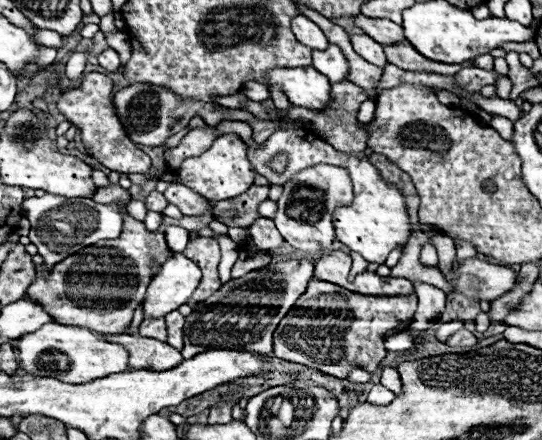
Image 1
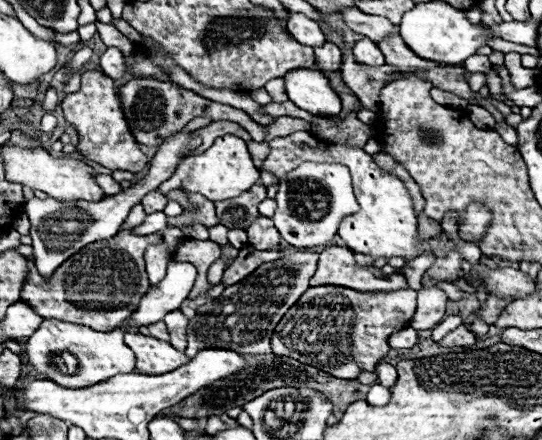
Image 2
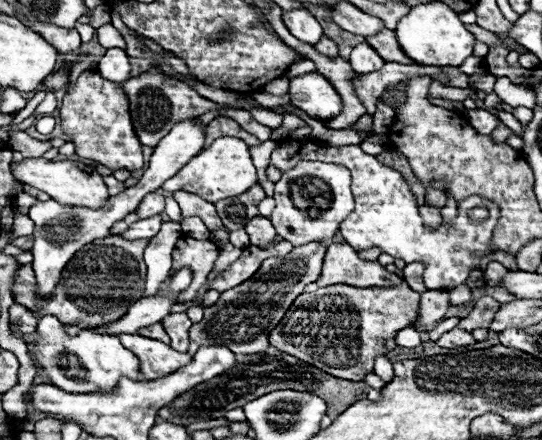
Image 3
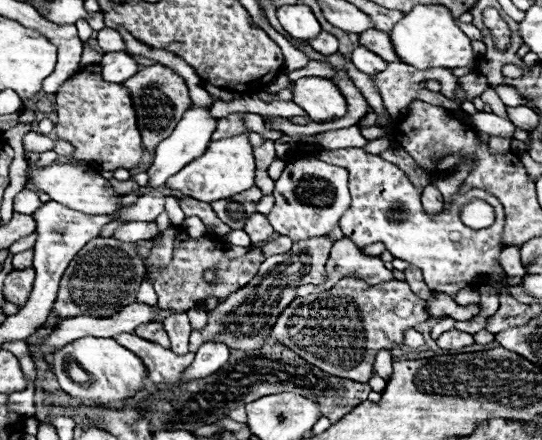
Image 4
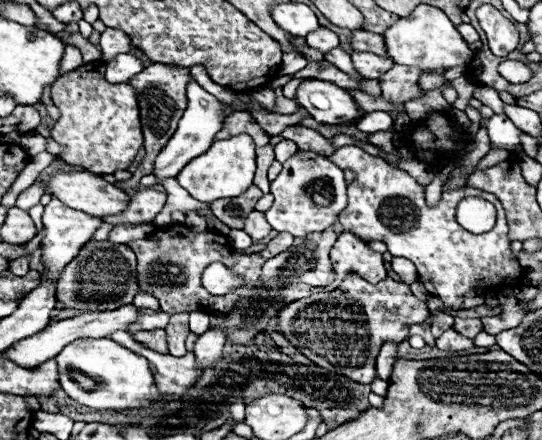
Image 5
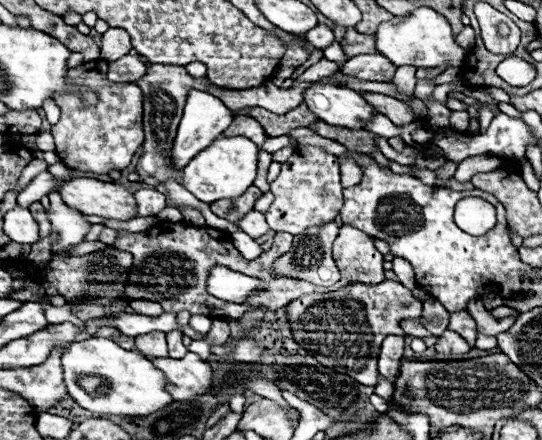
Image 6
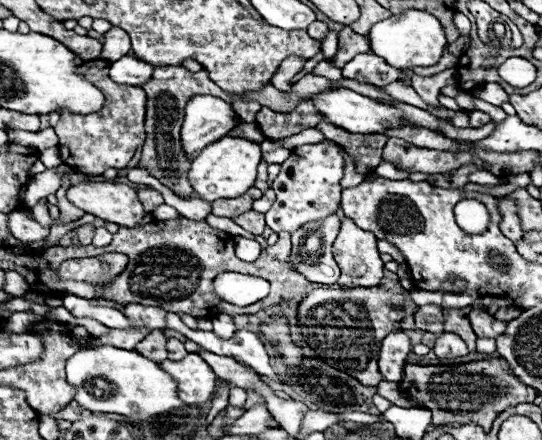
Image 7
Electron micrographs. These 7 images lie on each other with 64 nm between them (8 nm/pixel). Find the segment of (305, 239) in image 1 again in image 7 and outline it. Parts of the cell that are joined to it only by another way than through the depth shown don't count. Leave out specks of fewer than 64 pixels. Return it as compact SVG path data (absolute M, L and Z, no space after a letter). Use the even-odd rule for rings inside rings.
M320 142L320 144L304 144L292 150L290 158L282 162L280 174L272 182L276 192L276 200L272 208L266 212L266 224L274 232L294 232L306 222L320 220L340 208L340 180L344 176L344 156L340 146L334 142Z

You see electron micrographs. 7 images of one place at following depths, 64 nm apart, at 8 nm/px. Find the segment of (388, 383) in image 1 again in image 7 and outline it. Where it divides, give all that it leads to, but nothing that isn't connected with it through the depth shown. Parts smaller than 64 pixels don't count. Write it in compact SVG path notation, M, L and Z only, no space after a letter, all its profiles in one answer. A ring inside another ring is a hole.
M392 332L384 338L378 368L388 382L400 382L404 376L404 366L408 352L412 350L412 342L404 332Z

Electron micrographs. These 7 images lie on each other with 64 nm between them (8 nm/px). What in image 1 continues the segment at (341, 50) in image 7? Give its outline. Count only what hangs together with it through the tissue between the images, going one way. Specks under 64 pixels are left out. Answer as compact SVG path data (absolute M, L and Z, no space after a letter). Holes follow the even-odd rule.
M406 40L398 44L384 46L384 52L388 56L388 64L394 64L402 70L426 70L426 72L436 72L436 74L456 74L464 66L472 66L472 62L466 64L436 64L434 60L424 60Z

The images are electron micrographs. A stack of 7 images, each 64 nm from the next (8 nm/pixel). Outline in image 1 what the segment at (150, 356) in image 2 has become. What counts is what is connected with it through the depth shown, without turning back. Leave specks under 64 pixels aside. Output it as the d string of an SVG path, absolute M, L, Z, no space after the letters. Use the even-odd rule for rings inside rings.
M118 334L112 336L110 340L116 340L116 344L124 344L130 352L130 368L146 368L146 370L154 370L154 372L162 372L168 368L174 368L176 364L180 364L184 358L182 354L172 348L168 342L160 342L154 338L146 338L146 336L130 336L130 334Z

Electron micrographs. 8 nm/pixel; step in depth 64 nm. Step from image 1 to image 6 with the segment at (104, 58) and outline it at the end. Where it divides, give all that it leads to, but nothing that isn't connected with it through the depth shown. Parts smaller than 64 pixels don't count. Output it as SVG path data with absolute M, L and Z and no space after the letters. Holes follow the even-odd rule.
M126 54L126 56L122 56L120 60L110 62L108 80L110 80L110 82L134 84L134 82L138 82L138 80L144 76L146 70L148 70L148 66L146 66L138 56Z

